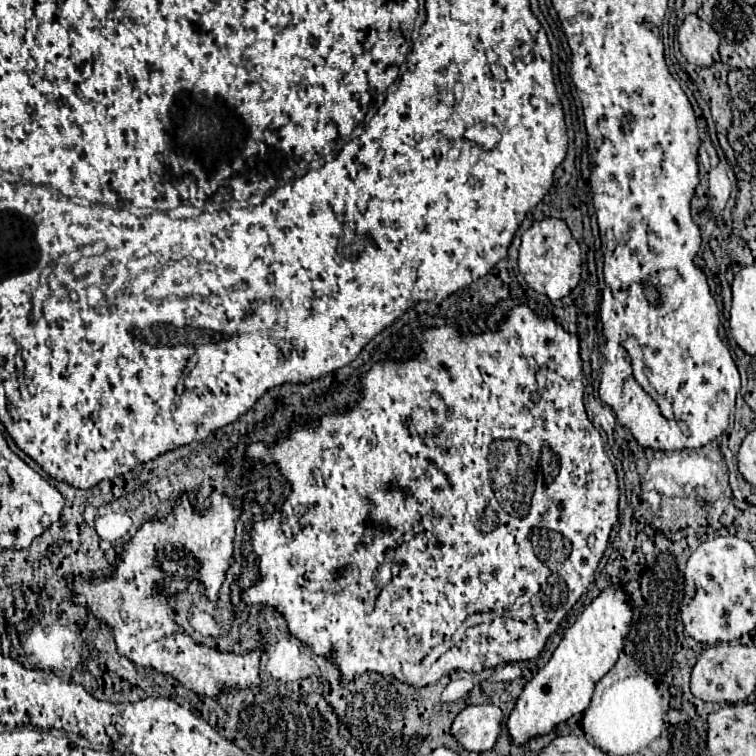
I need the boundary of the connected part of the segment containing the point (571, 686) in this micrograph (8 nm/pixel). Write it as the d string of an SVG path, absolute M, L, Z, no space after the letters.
M618 586L602 590L602 594L576 618L546 666L540 668L538 674L524 686L514 710L506 720L508 734L516 746L526 744L530 738L548 734L554 726L566 722L570 716L576 716L590 706L596 682L618 660L630 628L630 620L632 608L626 602L626 594Z

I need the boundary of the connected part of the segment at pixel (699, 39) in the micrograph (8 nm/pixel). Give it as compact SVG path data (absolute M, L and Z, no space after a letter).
M688 14L678 30L682 56L696 66L712 66L718 58L718 34L696 14Z

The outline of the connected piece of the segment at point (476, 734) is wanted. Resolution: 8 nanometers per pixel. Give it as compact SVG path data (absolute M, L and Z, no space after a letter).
M494 704L466 706L458 712L450 726L450 734L456 742L470 752L484 752L496 744L500 736L502 710Z

